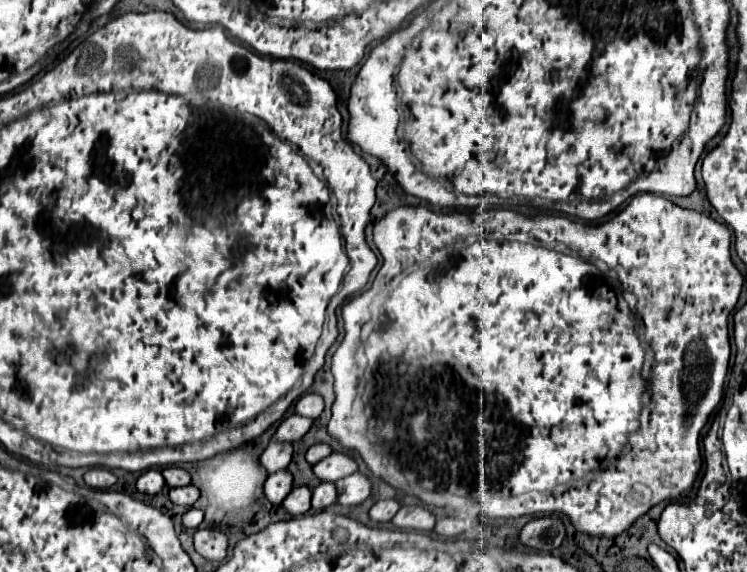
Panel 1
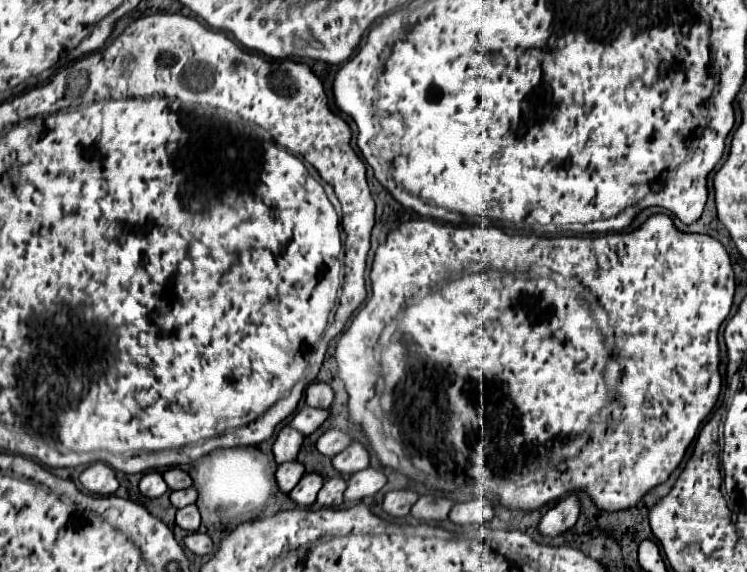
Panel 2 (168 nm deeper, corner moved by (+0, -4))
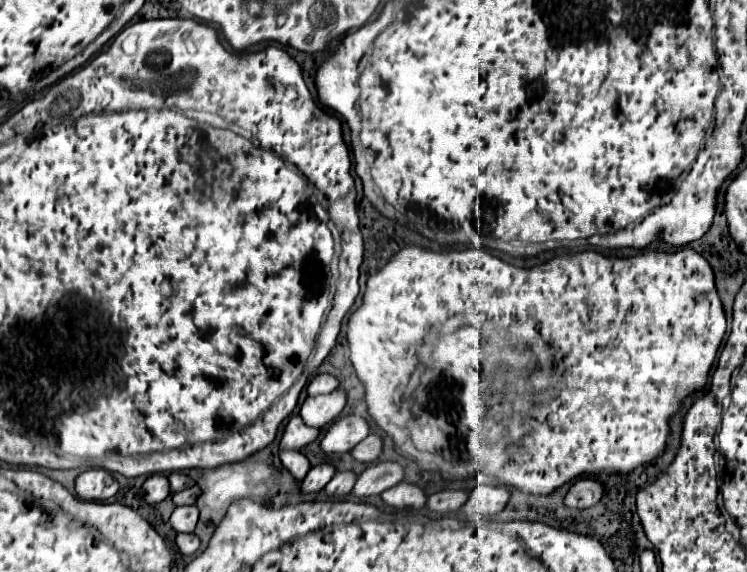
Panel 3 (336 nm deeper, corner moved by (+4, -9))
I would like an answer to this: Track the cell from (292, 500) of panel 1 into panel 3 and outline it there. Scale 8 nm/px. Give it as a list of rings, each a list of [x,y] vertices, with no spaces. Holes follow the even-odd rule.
[[[320,463],[320,465],[312,467],[312,471],[308,471],[308,475],[304,477],[304,481],[302,481],[300,487],[302,487],[304,493],[320,491],[320,489],[324,489],[326,483],[334,477],[334,473],[336,473],[334,465],[330,465],[330,463]]]

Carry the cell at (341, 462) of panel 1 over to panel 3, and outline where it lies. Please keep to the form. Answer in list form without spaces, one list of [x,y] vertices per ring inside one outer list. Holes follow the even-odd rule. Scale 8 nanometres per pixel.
[[[370,433],[364,441],[360,441],[360,443],[352,449],[354,459],[364,461],[364,463],[376,461],[380,453],[382,453],[382,437],[380,437],[378,433]]]

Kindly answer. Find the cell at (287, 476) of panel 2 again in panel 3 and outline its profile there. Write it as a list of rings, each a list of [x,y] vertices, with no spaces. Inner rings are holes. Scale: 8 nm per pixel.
[[[284,449],[284,451],[280,451],[280,459],[282,459],[282,465],[298,479],[298,481],[302,481],[304,477],[306,477],[306,473],[308,473],[308,469],[310,469],[310,461],[306,459],[306,455],[302,455],[300,451],[288,451],[288,449]]]

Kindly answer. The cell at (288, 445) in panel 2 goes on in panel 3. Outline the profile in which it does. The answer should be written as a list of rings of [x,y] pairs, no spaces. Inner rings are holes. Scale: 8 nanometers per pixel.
[[[294,415],[288,425],[286,425],[286,431],[282,435],[282,441],[280,441],[280,447],[282,449],[302,449],[304,445],[312,443],[316,437],[318,437],[318,429],[316,427],[310,427],[302,421],[300,415]]]

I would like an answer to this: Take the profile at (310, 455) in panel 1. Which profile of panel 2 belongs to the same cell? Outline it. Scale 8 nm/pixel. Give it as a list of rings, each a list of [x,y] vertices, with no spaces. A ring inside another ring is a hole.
[[[328,430],[324,432],[318,442],[316,448],[320,454],[332,458],[336,454],[340,454],[344,448],[348,448],[348,444],[352,444],[352,434],[346,430]]]

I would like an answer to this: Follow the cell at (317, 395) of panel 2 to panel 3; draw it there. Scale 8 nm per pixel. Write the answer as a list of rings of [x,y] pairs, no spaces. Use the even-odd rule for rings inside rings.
[[[322,373],[322,375],[316,375],[310,385],[308,385],[308,395],[324,395],[324,393],[330,393],[338,387],[338,379],[330,373]]]

